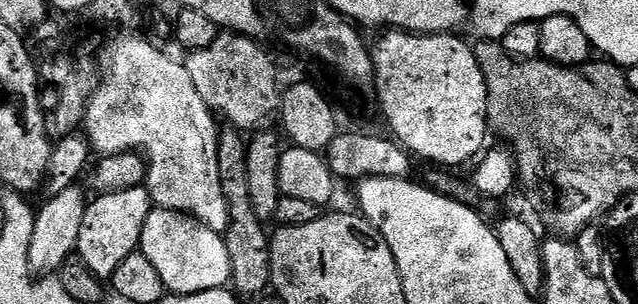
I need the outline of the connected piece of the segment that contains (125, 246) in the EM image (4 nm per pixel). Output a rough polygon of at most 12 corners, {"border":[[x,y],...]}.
{"border":[[145,186],[86,203],[76,255],[105,282],[140,249]]}

